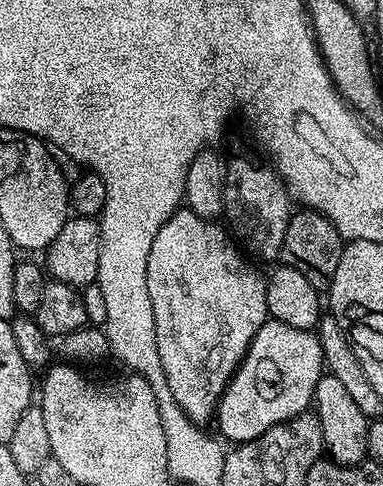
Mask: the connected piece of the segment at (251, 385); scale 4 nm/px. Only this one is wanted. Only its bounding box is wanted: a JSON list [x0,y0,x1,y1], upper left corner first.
[216,318,323,445]

